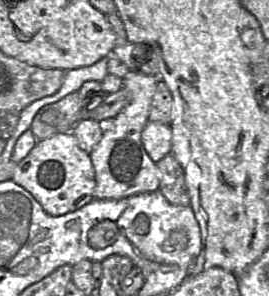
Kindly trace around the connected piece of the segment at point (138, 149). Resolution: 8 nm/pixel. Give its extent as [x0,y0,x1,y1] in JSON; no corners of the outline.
[90,69,160,200]

